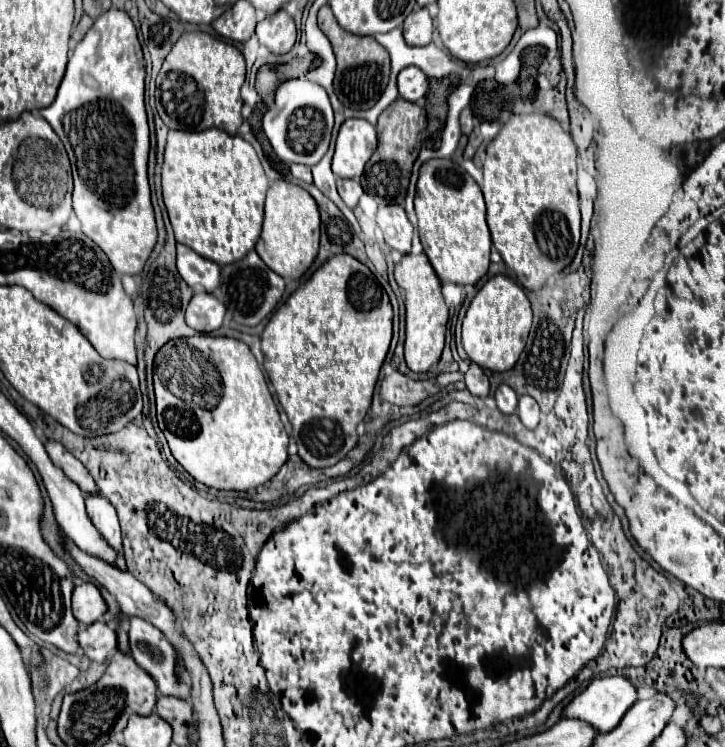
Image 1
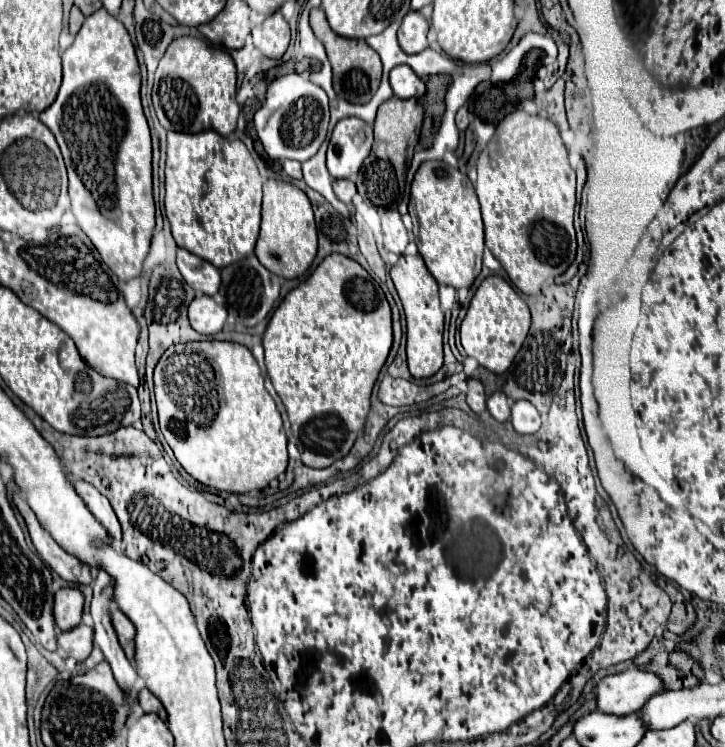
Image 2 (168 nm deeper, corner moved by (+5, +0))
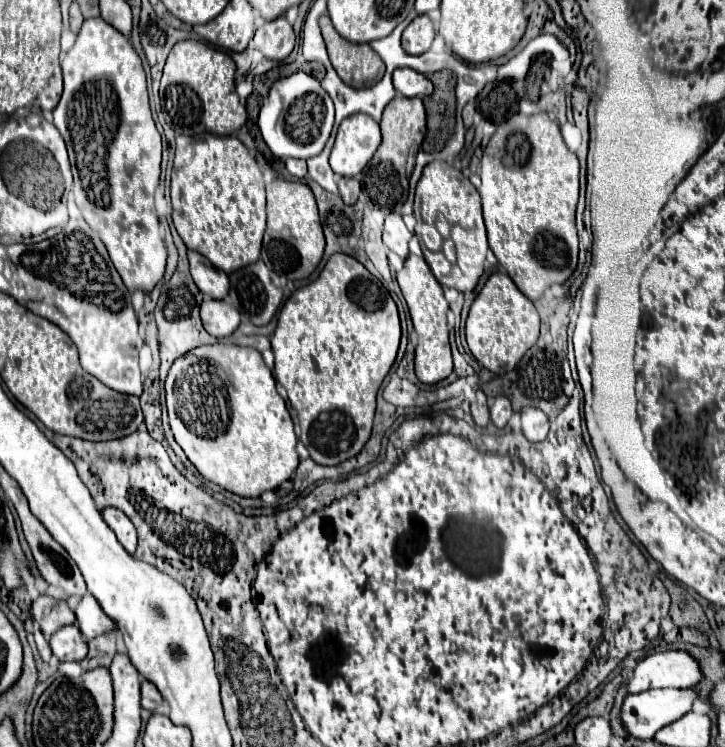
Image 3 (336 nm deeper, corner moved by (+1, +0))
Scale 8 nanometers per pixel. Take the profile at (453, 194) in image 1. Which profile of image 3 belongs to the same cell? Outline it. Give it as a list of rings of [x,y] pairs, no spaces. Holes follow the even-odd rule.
[[[430,162],[422,178],[418,182],[415,190],[413,213],[417,220],[414,228],[415,235],[420,240],[420,246],[432,274],[442,286],[454,288],[458,292],[472,292],[484,272],[486,264],[486,252],[488,252],[488,242],[486,242],[486,228],[484,228],[484,218],[482,218],[482,206],[480,206],[480,194],[472,186],[472,182],[454,166],[448,162]]]

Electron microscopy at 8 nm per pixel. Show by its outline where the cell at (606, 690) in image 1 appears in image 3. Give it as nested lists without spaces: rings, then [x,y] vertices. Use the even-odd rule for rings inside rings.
[[[666,650],[638,662],[636,676],[628,682],[628,692],[644,692],[652,688],[690,688],[702,680],[698,660],[684,650]]]

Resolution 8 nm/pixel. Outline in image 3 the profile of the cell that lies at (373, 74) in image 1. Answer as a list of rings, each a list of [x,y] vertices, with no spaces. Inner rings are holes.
[[[320,16],[322,36],[328,48],[330,62],[338,76],[352,88],[374,86],[384,76],[382,58],[368,44],[346,42],[332,26],[330,16]]]

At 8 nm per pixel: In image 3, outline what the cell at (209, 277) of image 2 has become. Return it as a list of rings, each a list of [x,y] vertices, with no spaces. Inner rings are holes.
[[[188,252],[188,258],[190,258],[190,272],[192,272],[192,278],[196,282],[196,286],[208,294],[210,298],[218,298],[218,300],[224,300],[228,290],[230,290],[230,284],[228,284],[228,274],[214,268],[202,254],[198,252]]]

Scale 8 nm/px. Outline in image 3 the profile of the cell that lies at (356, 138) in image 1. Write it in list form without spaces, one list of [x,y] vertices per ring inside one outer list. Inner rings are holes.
[[[366,114],[346,118],[336,134],[330,166],[340,176],[358,176],[380,146],[380,126]]]

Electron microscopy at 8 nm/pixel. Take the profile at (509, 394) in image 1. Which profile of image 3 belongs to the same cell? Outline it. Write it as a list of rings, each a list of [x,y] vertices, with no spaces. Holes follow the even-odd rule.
[[[498,396],[494,400],[494,404],[490,406],[490,420],[494,426],[498,428],[504,428],[508,424],[512,416],[512,406],[510,406],[510,400],[506,396]]]

